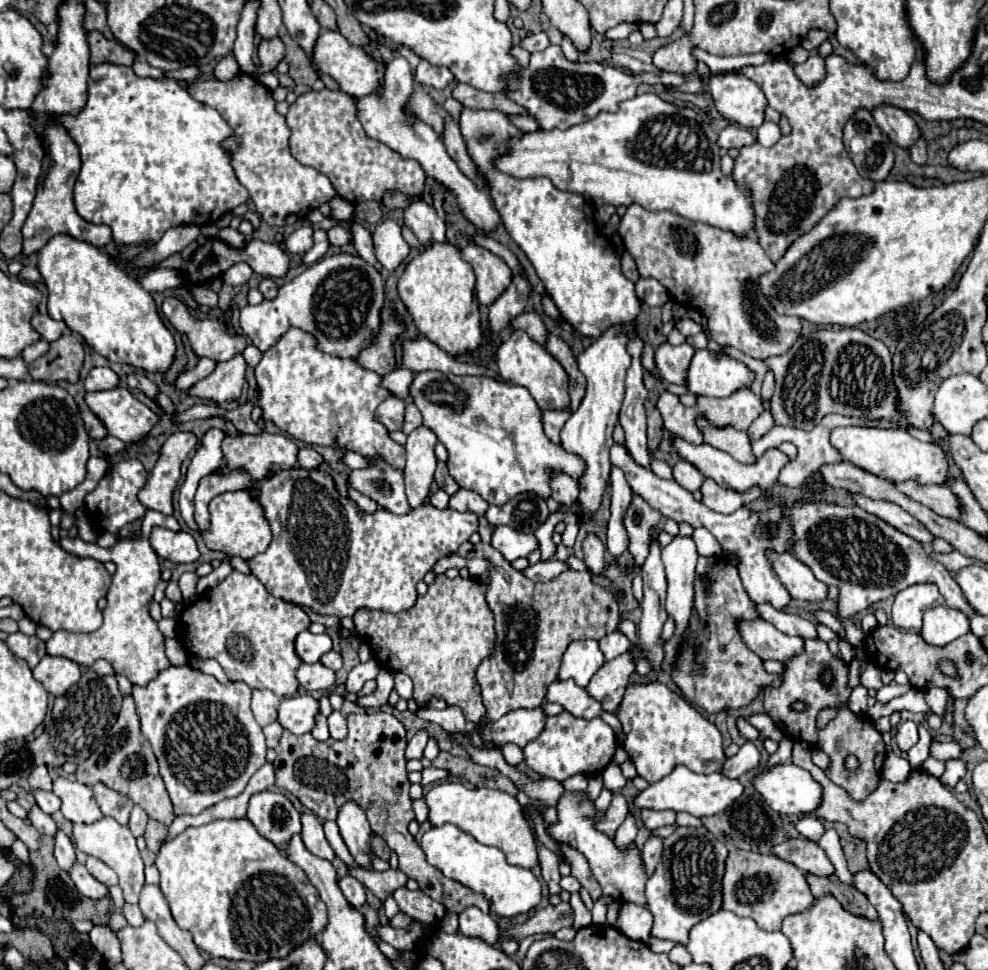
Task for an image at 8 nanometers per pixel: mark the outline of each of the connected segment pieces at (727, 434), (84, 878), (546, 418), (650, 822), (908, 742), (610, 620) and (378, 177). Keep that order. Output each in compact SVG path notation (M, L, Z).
M699 415L695 419L695 423L703 431L705 443L709 443L709 445L713 445L713 447L729 453L731 457L735 457L741 463L753 463L755 461L755 457L751 453L751 441L749 441L749 437L747 437L745 431L737 431L731 425L715 427L703 415Z
M79 861L73 863L69 875L71 875L75 887L79 889L79 893L83 893L83 895L87 895L87 897L91 897L91 899L101 899L101 897L105 897L105 895L109 893L107 887L105 887L103 883L99 883L99 881L85 869L85 865L79 863Z
M543 411L543 427L545 427L545 435L553 441L559 443L559 433L563 429L563 423L569 419L569 411Z
M643 809L641 811L641 821L643 825L653 831L663 825L675 825L675 811L653 811L653 809Z
M903 721L897 725L895 731L895 739L897 739L897 747L907 753L917 741L919 741L919 733L917 733L917 725L913 721Z
M469 541L467 543L463 543L461 547L459 547L459 551L457 551L461 557L465 557L465 559L475 559L475 557L485 557L485 559L489 559L490 563L490 571L489 578L487 581L487 603L489 603L489 607L491 607L491 611L493 611L493 615L495 615L495 631L497 631L497 647L495 647L495 655L493 655L493 659L485 659L481 665L479 665L479 669L477 669L477 681L479 681L479 685L481 685L481 695L483 695L483 703L485 703L485 707L487 707L487 715L485 715L485 719L483 721L497 721L499 717L503 717L505 713L509 713L509 711L513 711L513 709L535 709L535 707L539 707L541 703L543 703L543 699L545 699L545 691L547 691L547 685L551 683L551 681L555 681L557 679L557 673L559 673L559 663L563 661L563 651L567 651L567 647L569 647L569 643L573 643L573 641L579 641L579 639L601 639L601 637L605 637L605 635L609 635L609 633L613 633L615 629L617 629L617 625L619 625L619 609L617 609L617 601L615 601L615 597L607 591L607 589L603 589L601 585L597 585L593 579L591 579L591 575L587 573L587 571L563 571L559 577L555 577L555 579L551 579L551 581L547 581L547 583L535 583L535 581L531 581L531 579L527 579L521 571L517 571L509 561L505 561L503 559L503 555L499 555L499 551L495 551L491 545L487 545L487 543L477 543L477 545L471 545Z
M321 89L307 91L297 97L289 107L287 125L291 129L291 155L307 167L313 167L329 177L337 195L349 203L359 201L381 201L383 191L397 189L417 197L425 185L425 171L415 159L403 159L397 151L391 151L385 143L371 139L357 117L357 97Z

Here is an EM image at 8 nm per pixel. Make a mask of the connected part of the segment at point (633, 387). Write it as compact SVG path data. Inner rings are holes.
M631 337L627 343L627 351L631 355L631 367L627 369L627 381L625 381L625 399L619 413L619 423L625 431L625 447L639 463L641 467L649 469L651 455L647 449L647 415L645 415L645 399L647 389L643 385L643 365L641 365L641 353L643 353L643 341L641 337Z

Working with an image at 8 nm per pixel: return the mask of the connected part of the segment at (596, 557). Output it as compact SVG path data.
M593 533L587 535L585 543L583 543L583 551L585 551L585 565L591 573L599 575L603 573L603 567L605 567L605 545L601 543L601 539Z

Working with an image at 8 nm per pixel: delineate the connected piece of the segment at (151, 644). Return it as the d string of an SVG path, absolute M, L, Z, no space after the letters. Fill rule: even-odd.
M149 509L143 517L141 539L137 539L135 543L121 541L109 549L103 549L97 543L86 543L79 537L61 537L59 539L59 545L65 551L69 551L77 557L92 557L102 563L113 561L116 571L105 597L107 605L102 611L101 627L87 635L55 631L53 637L47 641L49 655L61 655L79 665L93 665L97 659L107 659L113 665L115 673L123 673L133 685L141 685L141 687L147 685L151 679L155 679L159 675L159 671L163 671L171 665L165 655L165 649L163 649L163 635L157 629L157 621L153 621L153 617L149 615L149 601L153 599L153 591L155 591L155 585L159 583L159 575L161 575L159 557L155 555L155 551L149 543L149 535L155 527L165 527L175 532L181 529L173 515L167 517L159 511Z

